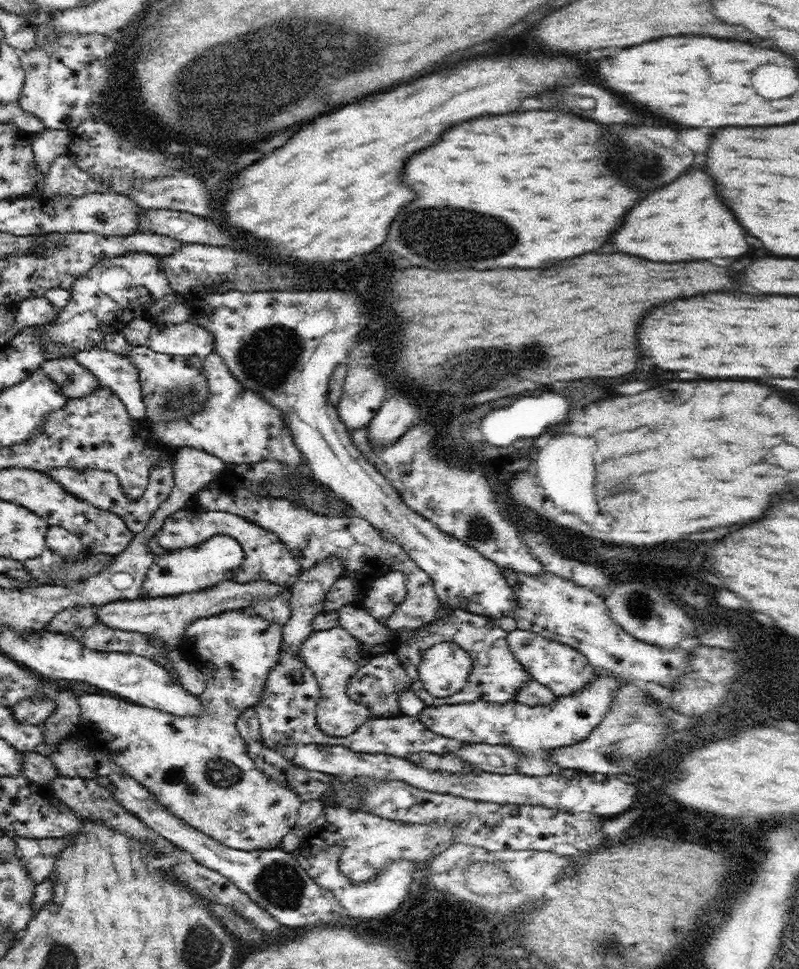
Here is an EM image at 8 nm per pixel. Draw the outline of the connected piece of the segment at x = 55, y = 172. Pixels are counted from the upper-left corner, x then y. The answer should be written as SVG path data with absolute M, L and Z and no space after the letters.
M66 154L56 158L42 189L46 197L54 194L80 197L99 190L98 181L82 172Z

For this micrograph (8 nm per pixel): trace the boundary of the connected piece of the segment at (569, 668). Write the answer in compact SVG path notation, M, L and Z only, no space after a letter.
M520 629L509 632L509 643L518 660L528 666L535 680L547 686L559 698L576 697L597 681L594 667L587 661L586 655L576 649L542 638L532 631Z

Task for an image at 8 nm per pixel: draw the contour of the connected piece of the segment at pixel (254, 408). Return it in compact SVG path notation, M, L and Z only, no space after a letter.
M217 352L205 357L205 371L209 375L212 394L207 409L194 412L190 420L181 420L182 424L152 425L153 435L161 443L173 446L192 447L204 450L220 458L225 464L258 465L260 462L280 462L287 469L308 467L305 454L293 437L289 422L285 421L283 412L274 403L252 390L236 374L229 370Z

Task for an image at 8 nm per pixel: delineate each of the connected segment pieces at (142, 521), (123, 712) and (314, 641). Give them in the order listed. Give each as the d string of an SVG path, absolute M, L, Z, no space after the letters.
M162 464L161 468L153 472L150 476L150 482L146 491L137 498L130 498L126 495L122 484L114 474L102 473L98 470L86 470L79 473L78 470L58 470L58 474L50 474L52 478L58 478L58 482L62 483L66 490L74 494L74 496L86 500L86 502L106 511L114 511L127 524L129 530L143 542L146 553L152 557L162 557L170 550L158 543L157 534L150 532L150 524L156 511L160 510L163 502L168 500L169 495L174 487L173 467Z
M250 607L240 611L227 611L204 620L196 621L188 630L186 630L185 640L177 646L178 650L184 658L188 659L195 667L203 672L204 687L200 694L196 695L198 699L198 710L191 711L190 714L172 714L168 710L158 710L150 706L142 706L138 703L132 703L124 698L116 698L114 696L105 696L102 694L84 694L84 696L76 697L78 703L79 727L85 731L86 735L94 745L94 747L102 753L110 765L118 769L118 772L124 773L127 777L134 779L136 784L144 788L150 793L151 800L158 804L159 808L166 809L166 812L184 819L190 826L196 827L198 830L211 836L214 840L240 850L254 850L256 846L280 846L282 839L293 830L297 823L298 806L301 800L296 797L292 791L288 791L286 787L278 785L278 783L262 777L260 771L252 766L252 760L246 753L247 742L242 738L237 727L238 717L250 709L252 703L258 698L259 691L262 690L262 684L266 680L268 670L277 662L278 652L282 644L281 641L282 624L277 620L268 620L256 613L256 608Z
M340 625L328 630L314 629L303 646L303 658L320 681L322 698L317 710L317 725L330 736L352 734L370 717L370 711L350 700L344 693L348 678L372 657L367 646L349 630Z

